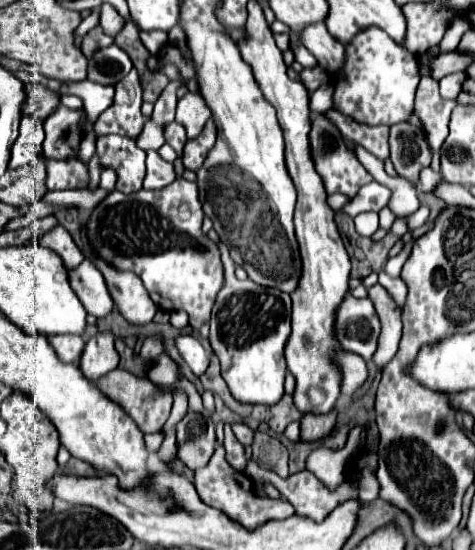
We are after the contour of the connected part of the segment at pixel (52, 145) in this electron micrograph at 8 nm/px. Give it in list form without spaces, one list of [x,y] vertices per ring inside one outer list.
[[[59,106],[57,114],[51,114],[45,120],[45,142],[43,142],[45,158],[61,160],[67,156],[77,156],[79,142],[81,142],[77,124],[83,116],[85,112]]]

